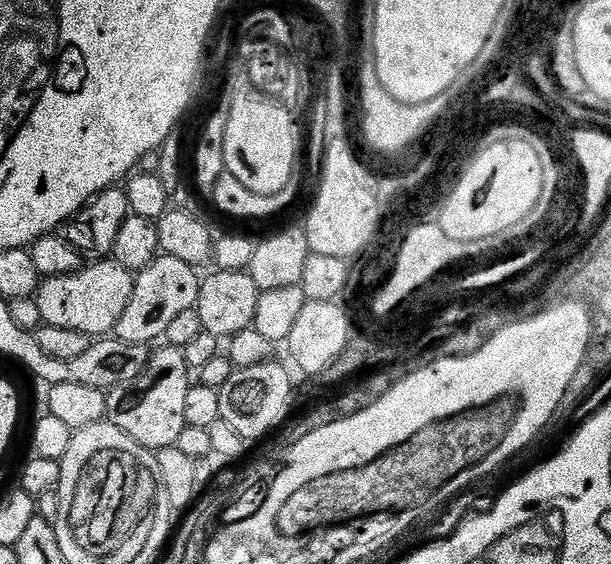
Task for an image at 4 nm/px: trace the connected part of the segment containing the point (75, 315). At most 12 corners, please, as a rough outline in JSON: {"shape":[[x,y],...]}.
{"shape":[[113,258],[46,277],[43,324],[114,333],[135,276]]}

